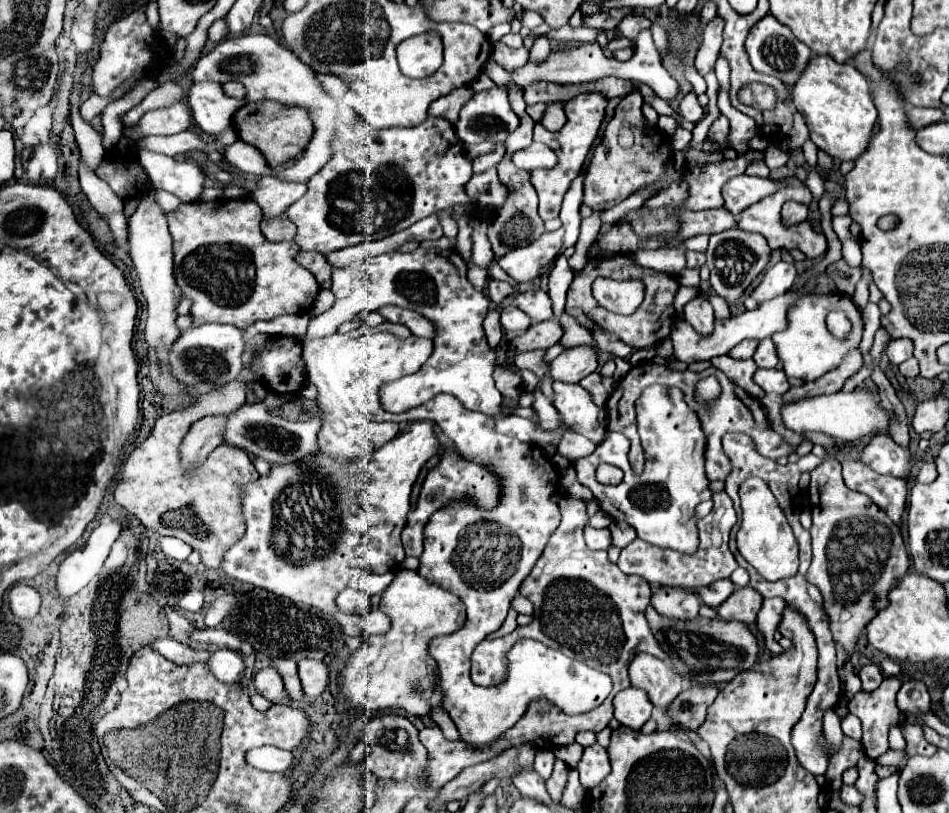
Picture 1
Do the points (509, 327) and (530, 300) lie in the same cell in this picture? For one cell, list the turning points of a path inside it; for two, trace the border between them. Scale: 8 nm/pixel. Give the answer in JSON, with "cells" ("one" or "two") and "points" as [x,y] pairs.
{"cells":"two","points":[[514,303],[521,311],[523,311],[523,313],[526,313],[531,318],[532,323]]}

